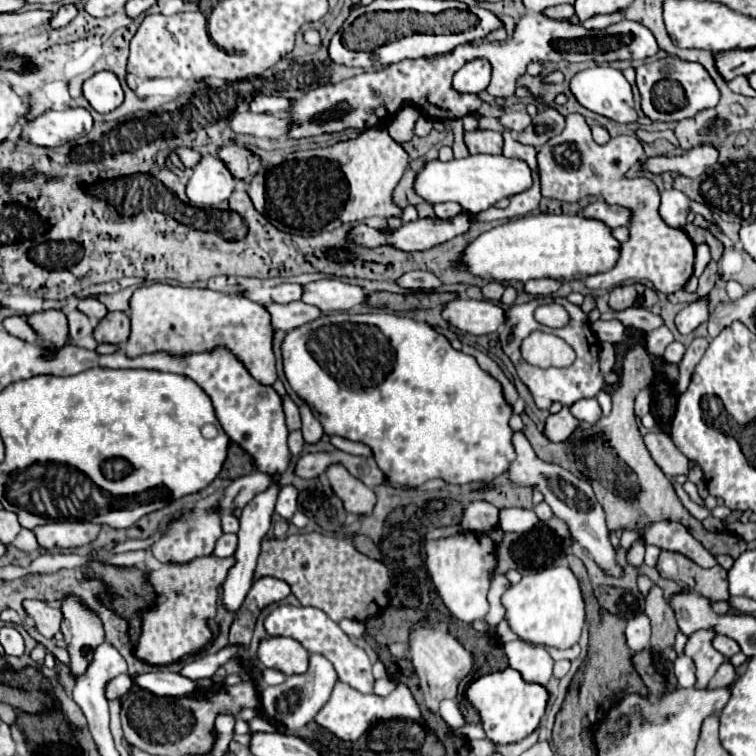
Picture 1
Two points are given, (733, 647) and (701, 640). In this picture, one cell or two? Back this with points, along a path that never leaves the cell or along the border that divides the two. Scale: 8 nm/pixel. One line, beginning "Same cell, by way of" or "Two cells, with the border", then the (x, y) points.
Two cells, with the border (717, 634), (716, 637), (713, 638), (713, 646), (720, 653), (722, 653), (724, 657), (727, 657), (728, 659)

